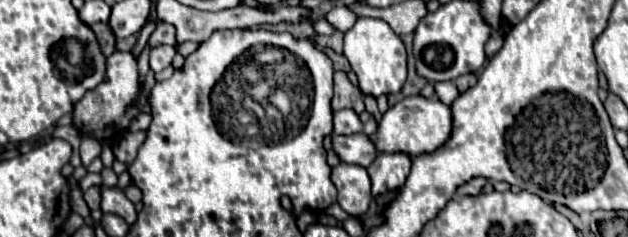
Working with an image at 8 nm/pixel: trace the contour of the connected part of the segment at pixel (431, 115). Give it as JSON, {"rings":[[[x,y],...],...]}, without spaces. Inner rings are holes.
{"rings":[[[416,95],[416,97],[404,97],[402,101],[398,101],[394,107],[390,107],[382,115],[372,141],[378,151],[384,151],[384,153],[402,151],[402,153],[416,157],[420,153],[430,153],[430,151],[436,151],[438,147],[442,147],[448,141],[450,131],[452,131],[450,107],[446,107],[440,101],[432,103],[430,99]]]}

